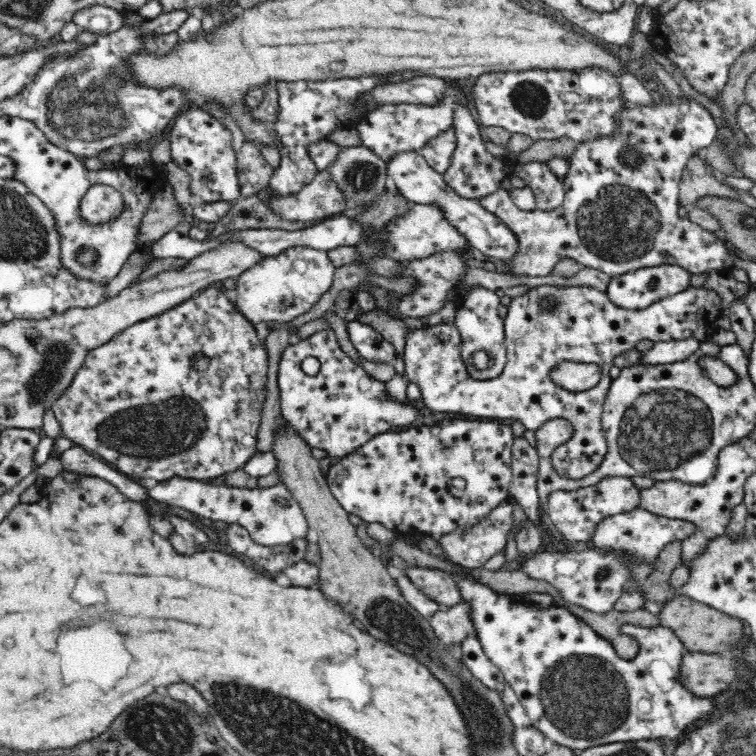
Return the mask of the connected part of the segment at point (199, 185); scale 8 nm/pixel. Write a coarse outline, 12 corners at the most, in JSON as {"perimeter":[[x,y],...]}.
{"perimeter":[[190,106],[170,132],[172,160],[204,202],[244,198],[234,134]]}

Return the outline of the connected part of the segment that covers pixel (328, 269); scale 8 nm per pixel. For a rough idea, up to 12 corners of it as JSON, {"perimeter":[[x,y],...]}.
{"perimeter":[[294,246],[236,278],[254,330],[286,324],[334,286],[328,252]]}

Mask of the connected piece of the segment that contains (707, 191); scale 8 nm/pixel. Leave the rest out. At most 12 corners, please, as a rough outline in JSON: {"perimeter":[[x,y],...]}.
{"perimeter":[[696,154],[684,168],[680,206],[706,196],[738,198],[738,192],[706,174]]}

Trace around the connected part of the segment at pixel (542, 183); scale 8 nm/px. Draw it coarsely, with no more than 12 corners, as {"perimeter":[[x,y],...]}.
{"perimeter":[[520,162],[514,176],[534,192],[536,210],[550,212],[566,198],[546,162]]}

